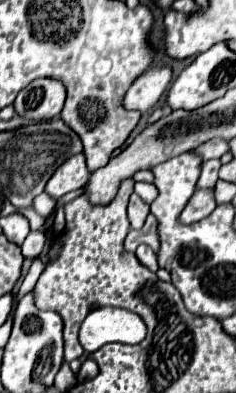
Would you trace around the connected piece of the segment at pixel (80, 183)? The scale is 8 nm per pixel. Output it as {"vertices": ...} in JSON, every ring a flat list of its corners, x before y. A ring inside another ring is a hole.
{"vertices":[[74,155,68,161,64,161,56,173,50,177,46,185,46,193,52,195,54,199,60,199,68,191,82,189,88,183,88,169,86,169,86,159,84,155]]}

